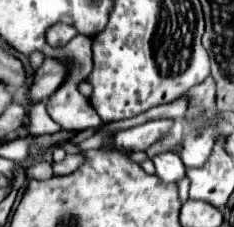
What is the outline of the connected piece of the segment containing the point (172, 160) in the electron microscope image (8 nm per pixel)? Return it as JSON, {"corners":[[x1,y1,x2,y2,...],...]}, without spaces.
{"corners":[[173,152,157,154,157,156,153,156,153,162,157,168,157,176,163,182,179,182,185,176,185,166,183,166,181,158]]}

